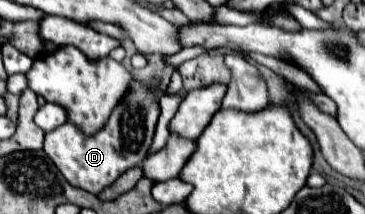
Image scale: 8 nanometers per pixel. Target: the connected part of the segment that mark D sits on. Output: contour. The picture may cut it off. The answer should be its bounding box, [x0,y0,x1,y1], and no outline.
[43,79,161,195]

